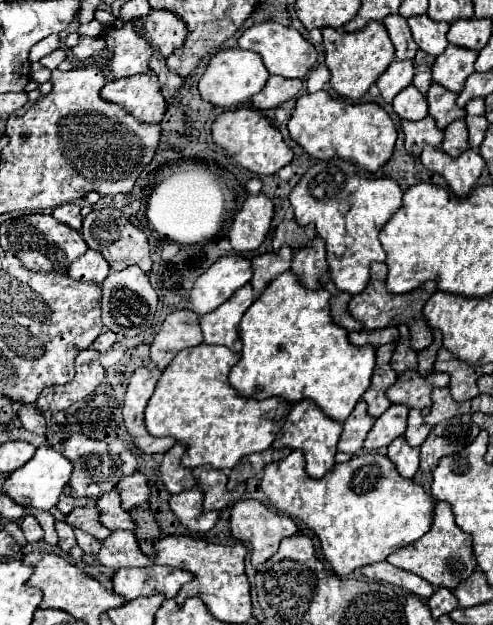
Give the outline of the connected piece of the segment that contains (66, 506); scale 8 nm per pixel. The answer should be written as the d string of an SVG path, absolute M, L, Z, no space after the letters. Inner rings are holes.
M69 486L63 490L63 494L61 494L61 498L59 498L59 504L57 504L57 508L63 512L63 514L69 514L73 508L77 508L77 506L91 506L91 504L95 504L91 498L73 498L71 496L71 490L69 490Z

